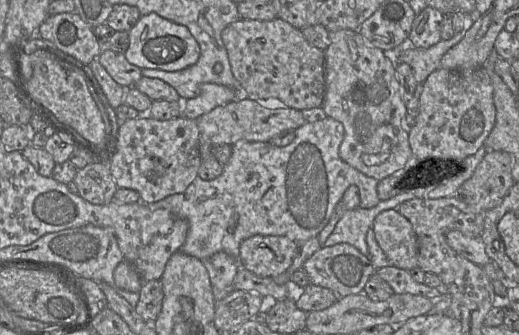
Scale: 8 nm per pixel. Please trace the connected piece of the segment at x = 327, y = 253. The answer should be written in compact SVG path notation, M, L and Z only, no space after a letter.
M340 243L331 247L321 247L303 264L311 284L332 290L338 297L360 294L375 273L370 260L350 244Z

